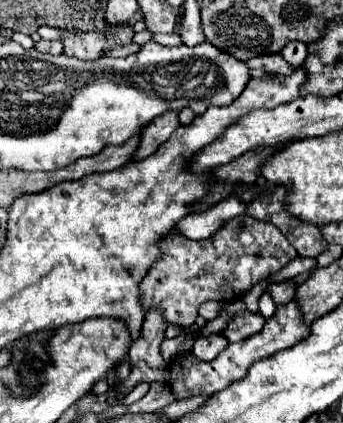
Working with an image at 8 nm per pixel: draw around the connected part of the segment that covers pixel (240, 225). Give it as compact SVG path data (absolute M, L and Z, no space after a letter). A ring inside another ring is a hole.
M244 213L226 221L204 241L188 241L182 235L170 235L160 245L160 257L152 263L140 283L140 303L144 311L158 309L164 315L166 325L194 325L202 303L234 301L260 281L266 281L272 273L284 269L296 257L296 249L288 245L288 239L280 233L280 229ZM244 231L252 235L250 245L242 245L240 241Z

